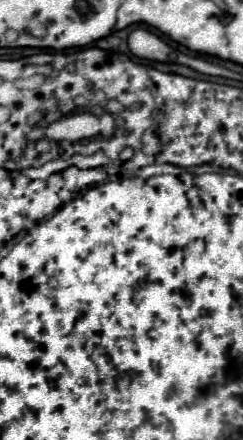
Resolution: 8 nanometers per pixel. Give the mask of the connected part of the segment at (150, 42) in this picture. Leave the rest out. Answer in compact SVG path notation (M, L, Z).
M135 29L129 35L129 49L139 59L161 61L161 63L169 61L171 51L173 51L165 41L161 41L157 35L153 35L147 29Z

